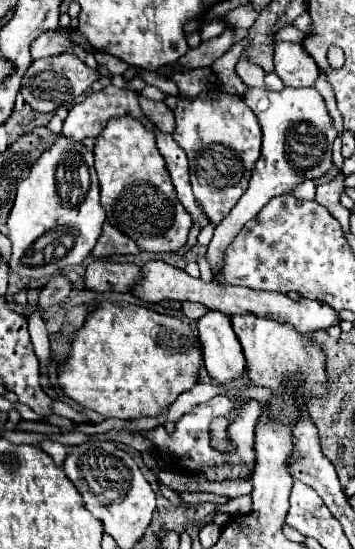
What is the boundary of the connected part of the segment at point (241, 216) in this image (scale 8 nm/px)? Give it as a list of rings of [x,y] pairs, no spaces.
[[[286,86],[280,92],[248,88],[242,98],[246,106],[258,116],[264,140],[262,140],[262,154],[256,162],[256,168],[252,170],[248,190],[242,194],[234,210],[230,210],[230,214],[214,228],[214,238],[208,244],[206,260],[214,272],[214,282],[218,282],[220,286],[228,286],[224,280],[220,280],[220,274],[218,274],[224,266],[224,250],[240,232],[244,222],[254,218],[270,198],[290,192],[304,178],[316,180],[324,172],[328,172],[332,166],[332,142],[338,136],[334,122],[328,114],[326,102],[316,88]]]

